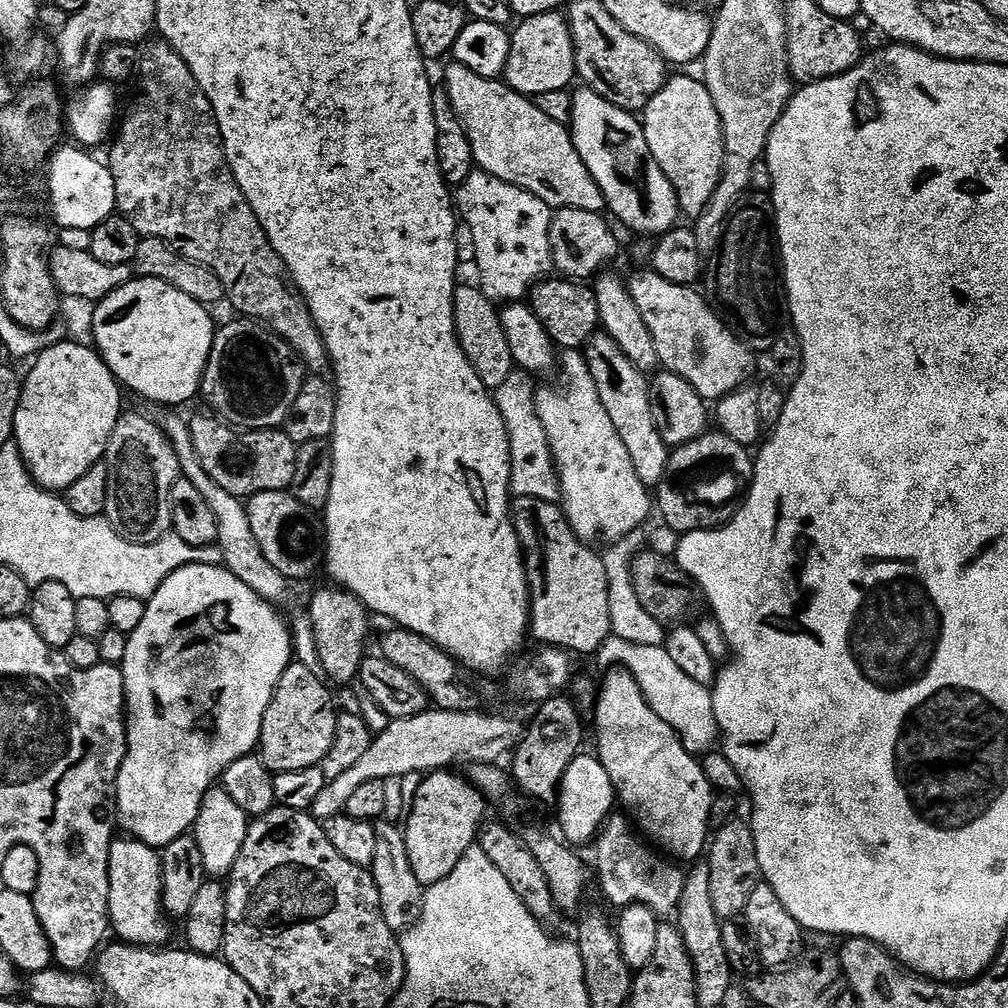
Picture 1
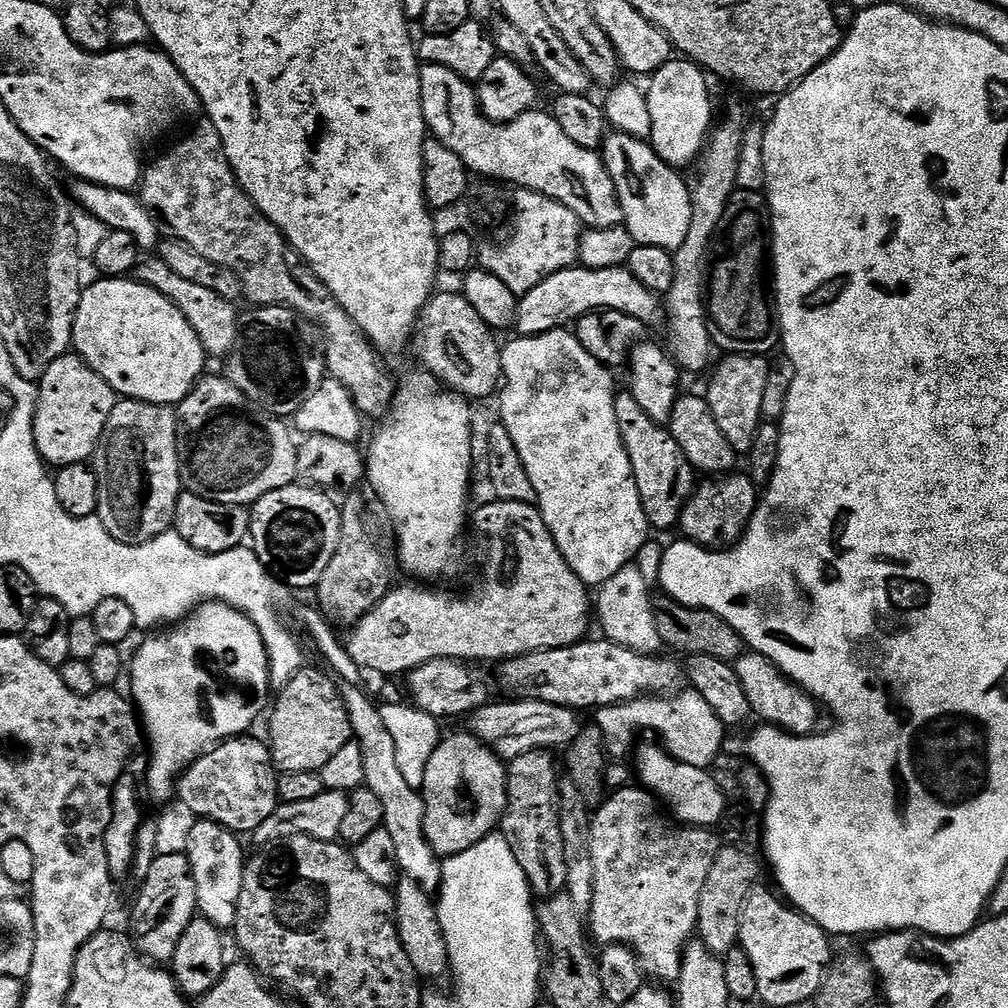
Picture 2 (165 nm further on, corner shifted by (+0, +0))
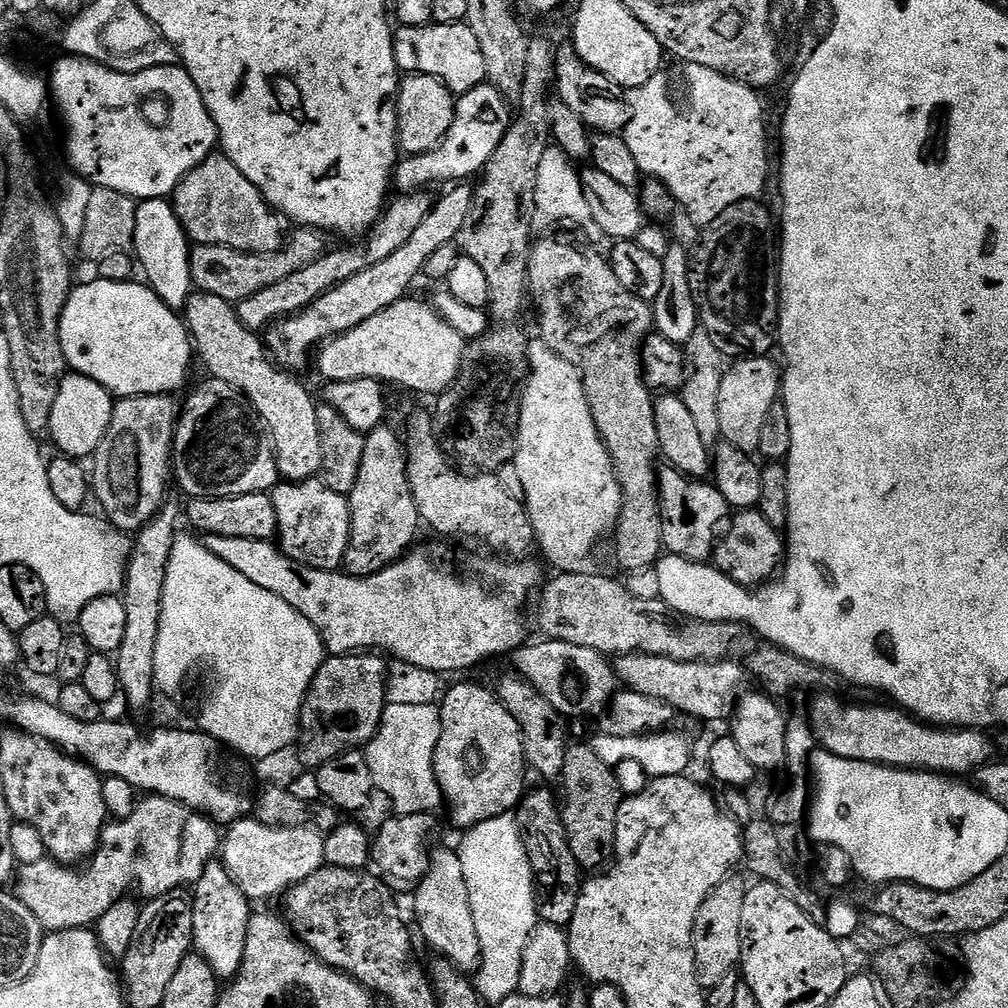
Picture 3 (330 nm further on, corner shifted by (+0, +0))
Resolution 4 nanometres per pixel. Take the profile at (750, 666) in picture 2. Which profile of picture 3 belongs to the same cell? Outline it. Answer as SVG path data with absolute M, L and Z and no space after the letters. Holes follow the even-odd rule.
M820 694L809 716L812 732L817 745L823 751L830 752L836 757L854 761L870 761L871 764L890 765L895 768L914 768L938 772L951 776L964 776L973 773L976 769L993 763L998 756L998 744L995 739L991 740L989 733L974 728L949 729L940 726L931 726L919 722L903 709L888 706L860 706L844 702L834 694Z

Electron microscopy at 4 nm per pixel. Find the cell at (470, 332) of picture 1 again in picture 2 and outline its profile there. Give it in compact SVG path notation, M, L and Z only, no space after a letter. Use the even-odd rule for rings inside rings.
M437 291L418 317L414 345L420 351L423 371L427 375L440 381L443 387L476 401L501 387L502 344L496 341L496 336L497 333L482 322L482 314L478 314L478 310L474 310L474 306L470 306L468 299L459 291Z

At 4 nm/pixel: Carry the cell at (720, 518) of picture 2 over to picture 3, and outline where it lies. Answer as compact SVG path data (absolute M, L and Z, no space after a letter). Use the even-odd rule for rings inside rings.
M756 508L737 511L727 528L728 533L725 536L723 533L722 539L712 549L711 563L716 569L745 586L760 586L773 579L786 556L785 537Z

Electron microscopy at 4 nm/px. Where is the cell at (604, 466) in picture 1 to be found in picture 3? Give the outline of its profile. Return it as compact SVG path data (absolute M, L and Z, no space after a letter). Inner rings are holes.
M534 340L528 346L528 378L523 387L520 401L520 421L518 422L518 430L516 431L516 454L514 463L519 475L519 481L522 482L522 487L525 490L525 498L523 505L528 509L528 517L532 523L532 529L536 535L536 544L538 552L545 556L550 563L556 567L557 573L562 572L586 572L593 567L592 551L600 544L600 539L604 535L615 533L616 524L620 521L620 511L624 505L624 495L620 489L620 483L616 477L616 472L612 469L612 459L608 453L608 448L604 444L603 438L598 434L598 426L592 418L592 411L586 402L584 383L581 382L580 372L573 366L572 363L566 362L560 355L554 354L543 341Z

